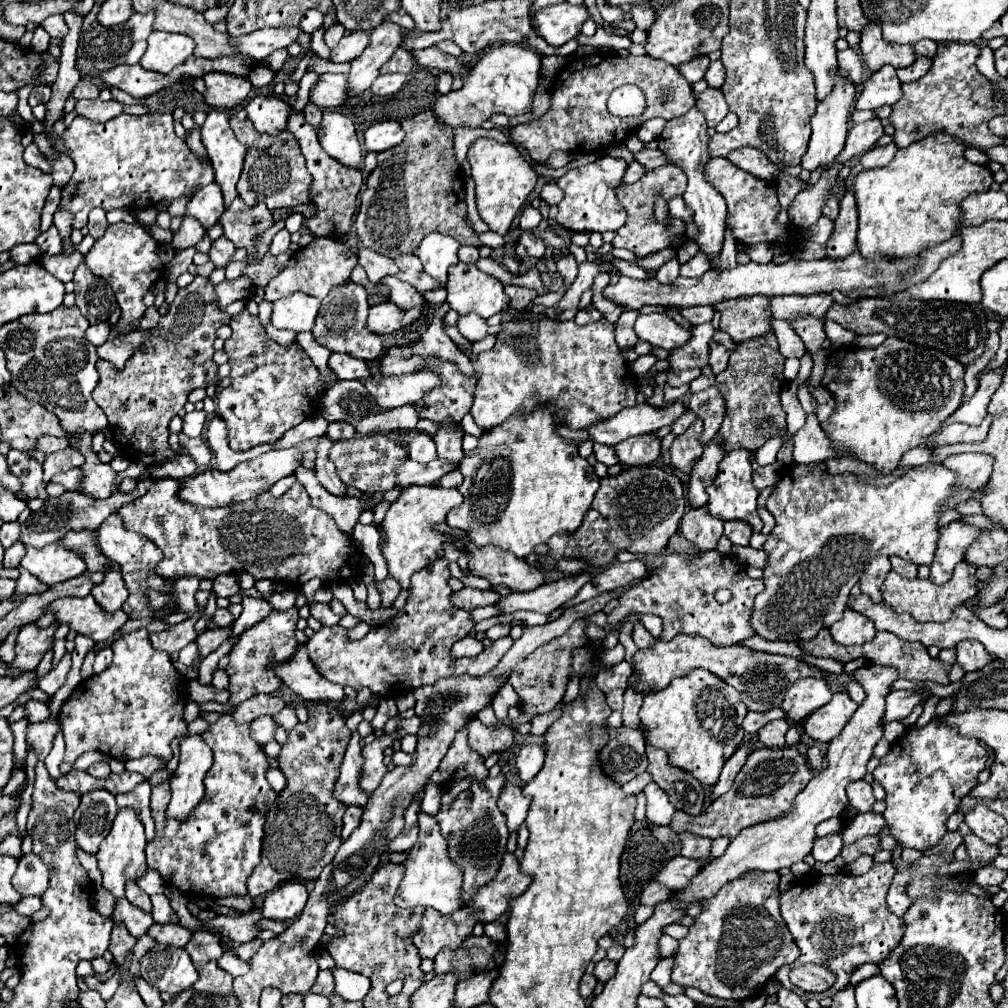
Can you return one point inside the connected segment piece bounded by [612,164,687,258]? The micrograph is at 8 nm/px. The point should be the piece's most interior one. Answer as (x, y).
(641, 234)

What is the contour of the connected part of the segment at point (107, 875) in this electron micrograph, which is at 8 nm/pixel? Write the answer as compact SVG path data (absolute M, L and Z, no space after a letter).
M120 808L114 826L110 830L110 834L102 840L96 858L98 858L98 868L104 876L104 888L108 892L112 892L116 898L124 898L124 886L128 880L138 880L146 874L146 856L144 856L144 846L146 846L146 838L144 838L144 826L138 820L136 812L130 808Z

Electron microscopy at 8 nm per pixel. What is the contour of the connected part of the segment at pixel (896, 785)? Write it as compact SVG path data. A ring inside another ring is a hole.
M934 720L924 728L908 728L874 770L876 782L886 792L886 810L882 816L888 822L892 838L904 848L916 850L938 844L948 830L948 816L956 812L960 798L978 784L978 774L986 768L986 758L986 748L978 740L964 738Z

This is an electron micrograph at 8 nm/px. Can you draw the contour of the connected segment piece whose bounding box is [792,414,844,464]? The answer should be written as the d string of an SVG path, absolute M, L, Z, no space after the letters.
M808 414L804 428L800 428L794 436L794 460L796 464L812 464L812 462L824 462L832 456L844 456L842 452L836 452L832 448L832 442L824 434L824 430L818 424L816 414Z

